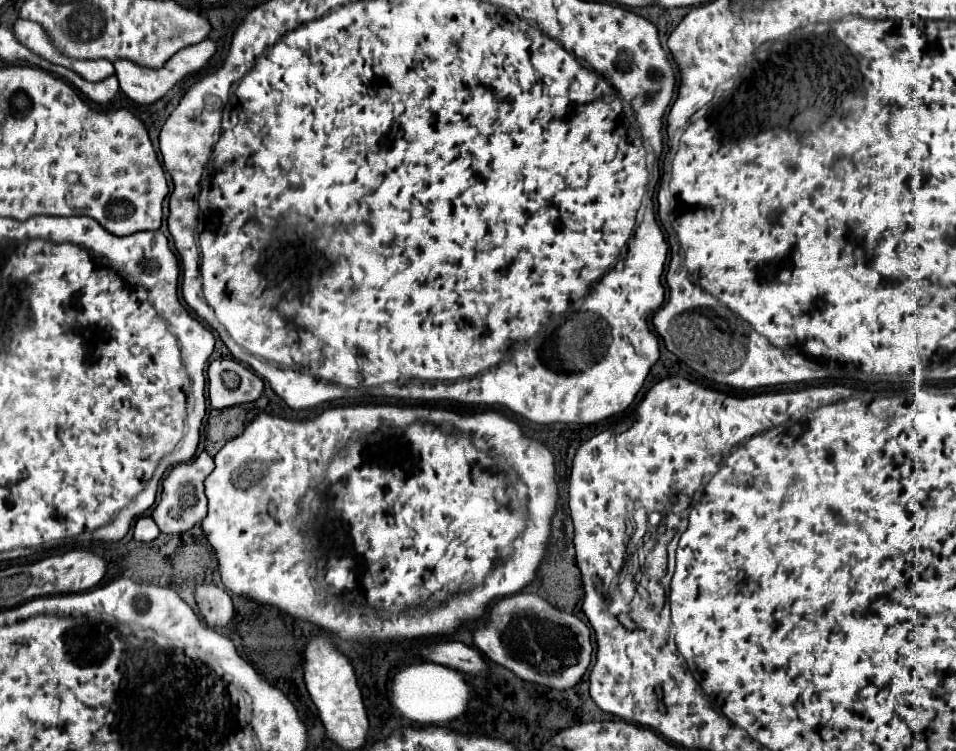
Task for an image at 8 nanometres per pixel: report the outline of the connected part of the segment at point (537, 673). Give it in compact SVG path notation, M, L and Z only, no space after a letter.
M517 593L501 599L485 623L475 627L475 645L493 661L529 683L551 689L571 689L585 675L591 663L591 633L587 625L571 613L551 607L533 593Z

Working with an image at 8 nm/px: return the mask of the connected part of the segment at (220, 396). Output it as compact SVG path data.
M217 359L209 365L209 401L213 409L225 409L255 401L263 391L263 379L233 359Z

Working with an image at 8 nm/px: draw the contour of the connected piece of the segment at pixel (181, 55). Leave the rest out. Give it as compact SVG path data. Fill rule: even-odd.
M205 39L205 41L201 41L199 45L191 45L191 47L185 47L183 51L179 51L179 53L175 53L175 55L165 63L165 67L161 67L161 69L147 69L147 67L139 67L139 65L135 65L135 63L119 61L119 63L115 63L115 77L119 79L121 91L123 91L131 101L135 101L135 103L139 103L139 105L151 105L151 103L163 99L163 97L167 95L167 91L173 89L183 77L201 71L201 69L207 65L207 61L215 55L215 51L217 51L217 45L215 45L211 39Z

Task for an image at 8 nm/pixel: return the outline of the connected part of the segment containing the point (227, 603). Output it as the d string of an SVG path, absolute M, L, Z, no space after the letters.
M199 585L195 599L207 627L227 627L233 621L233 603L225 589L215 585Z

